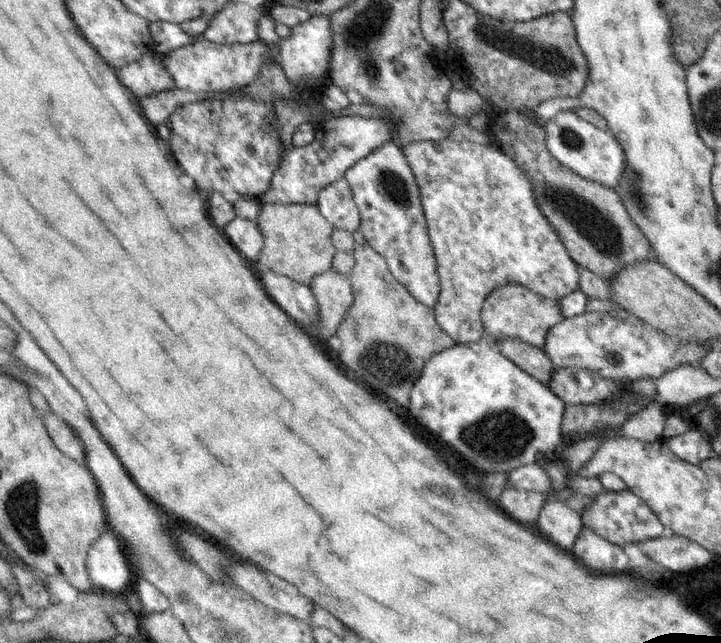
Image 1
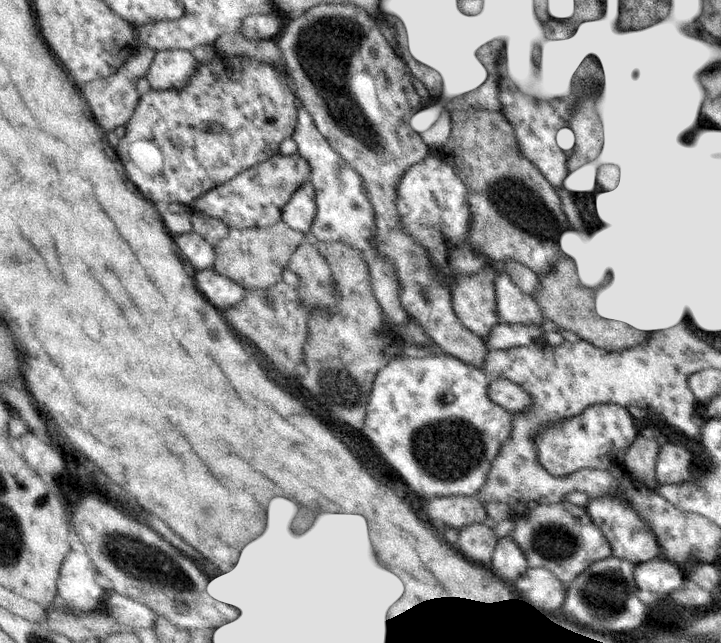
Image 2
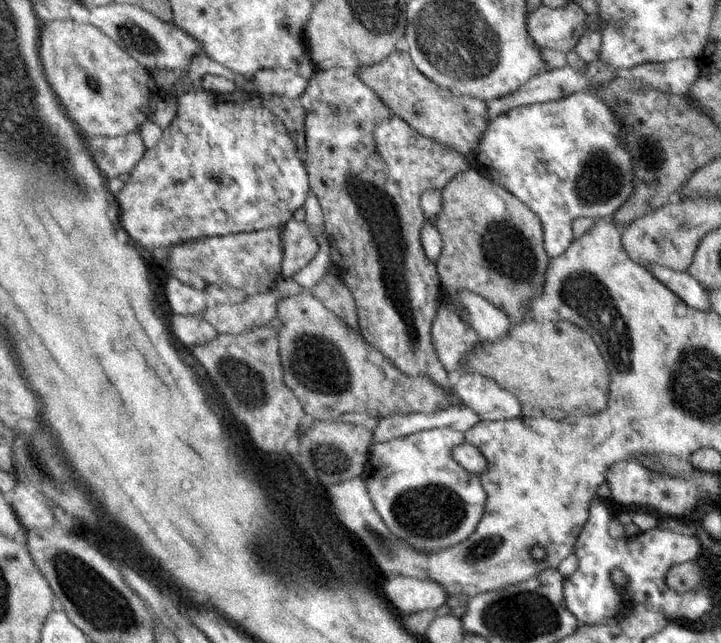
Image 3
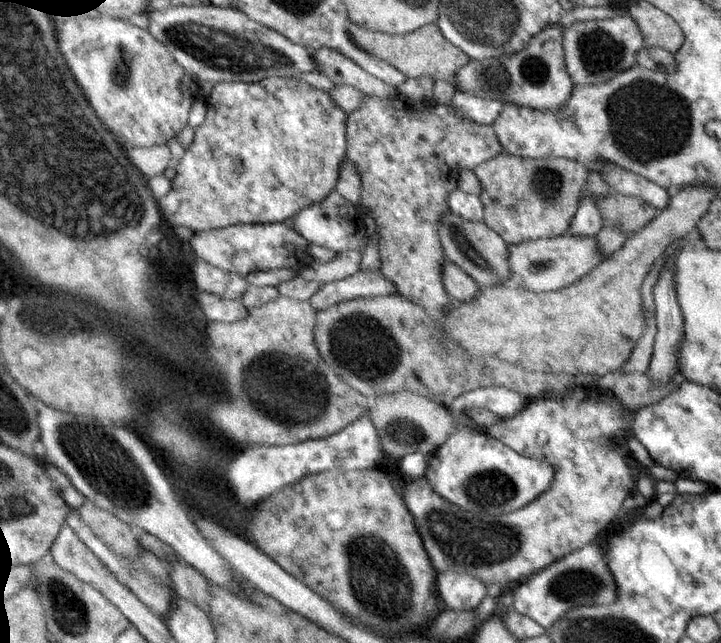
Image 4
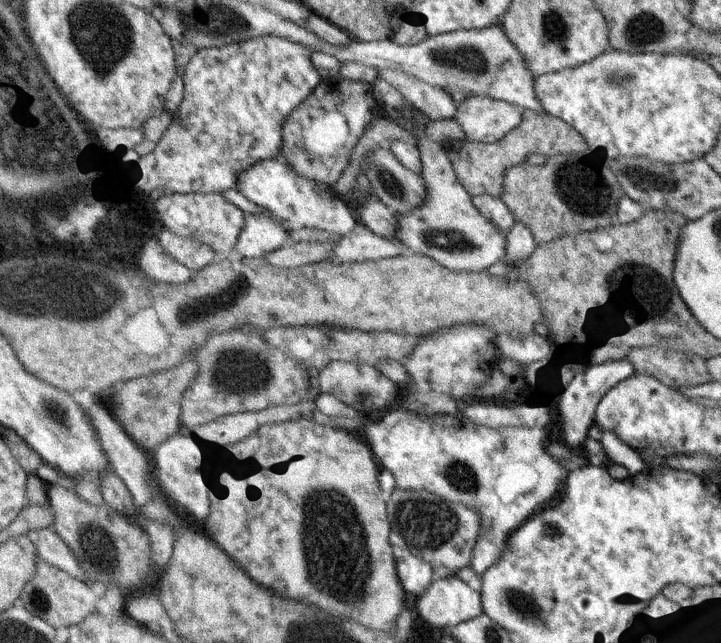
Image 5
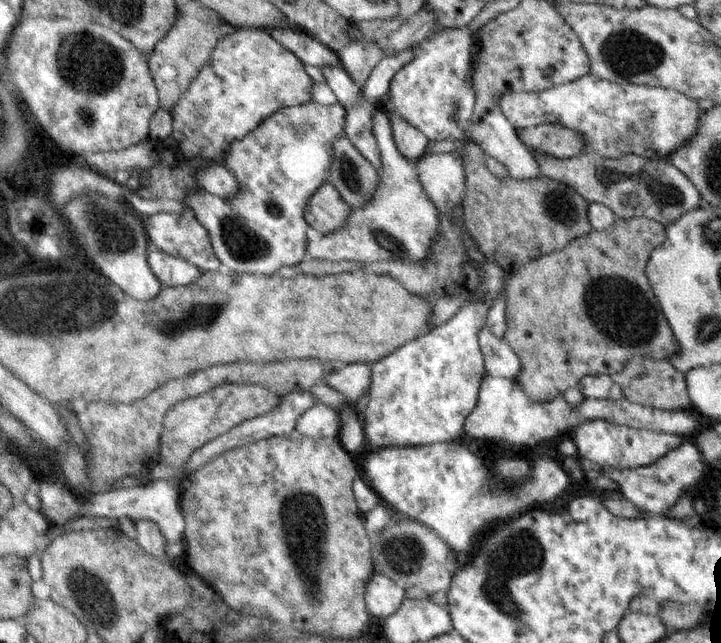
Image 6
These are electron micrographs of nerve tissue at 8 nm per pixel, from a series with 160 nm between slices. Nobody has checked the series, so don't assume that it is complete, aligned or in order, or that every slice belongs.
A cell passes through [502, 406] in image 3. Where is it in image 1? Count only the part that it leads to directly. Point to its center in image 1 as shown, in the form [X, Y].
[489, 234]

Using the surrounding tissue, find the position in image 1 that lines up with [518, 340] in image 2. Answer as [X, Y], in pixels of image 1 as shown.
[557, 325]

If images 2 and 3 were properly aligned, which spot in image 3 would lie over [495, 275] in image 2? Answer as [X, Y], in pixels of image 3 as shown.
[490, 346]

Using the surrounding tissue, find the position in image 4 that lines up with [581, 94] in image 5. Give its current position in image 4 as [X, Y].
[607, 111]

